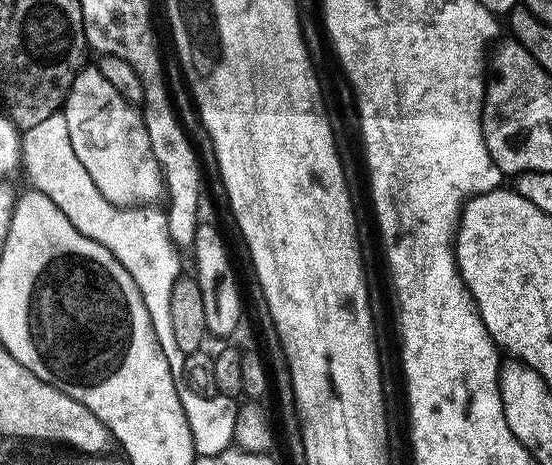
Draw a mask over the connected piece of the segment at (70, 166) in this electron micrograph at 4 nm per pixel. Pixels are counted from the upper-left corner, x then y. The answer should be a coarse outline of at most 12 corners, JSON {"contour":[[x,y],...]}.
{"contour":[[62,111],[26,129],[21,168],[81,234],[176,271],[167,213],[120,208],[73,152]]}

